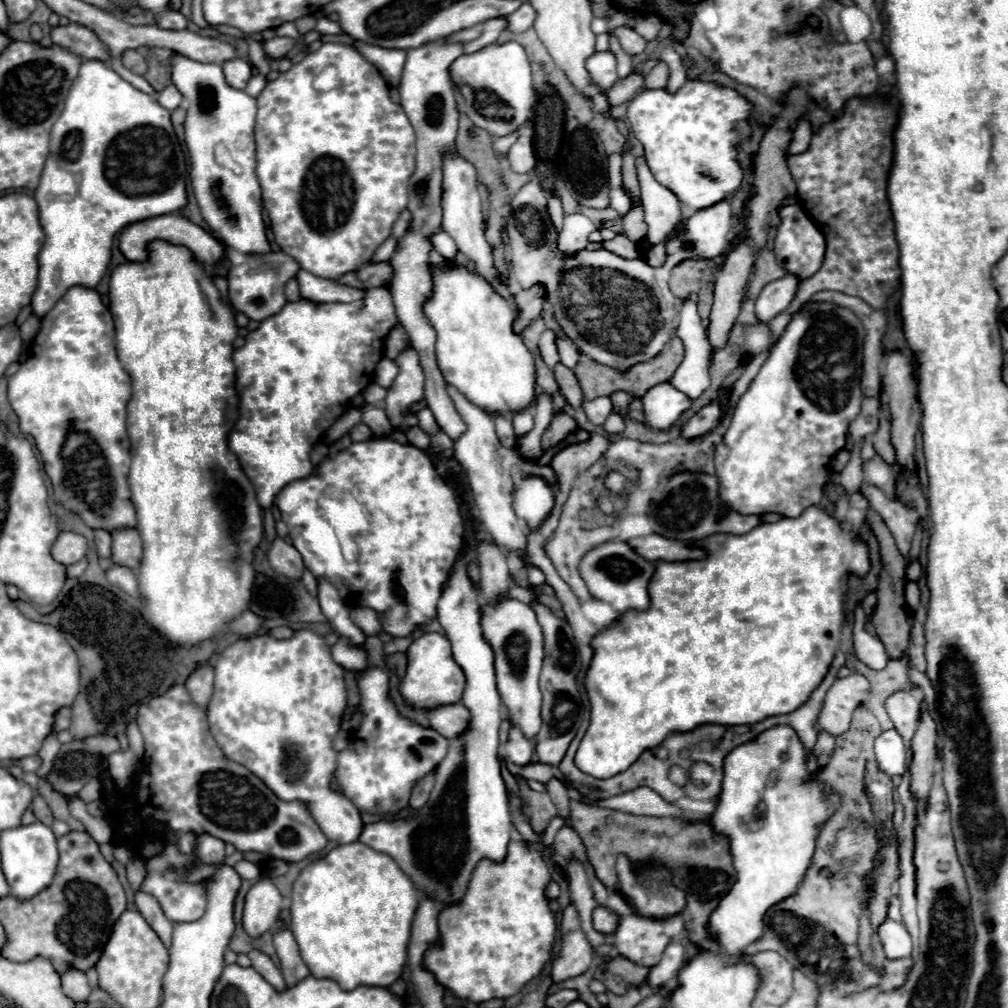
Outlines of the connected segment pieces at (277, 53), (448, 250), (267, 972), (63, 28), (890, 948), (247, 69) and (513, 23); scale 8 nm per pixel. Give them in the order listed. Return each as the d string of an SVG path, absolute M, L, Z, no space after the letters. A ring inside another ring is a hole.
M274 37L274 39L270 39L270 41L264 41L264 53L268 55L268 57L272 57L272 59L276 59L276 57L284 57L288 51L290 51L290 47L294 47L294 39L290 39L290 37Z
M440 229L440 231L436 231L436 233L432 233L430 235L430 243L432 243L432 247L442 255L442 257L446 257L446 259L454 259L454 255L456 255L456 243L452 241L452 237L448 237L448 233L444 231L444 229Z
M250 951L248 957L252 959L252 967L254 967L276 991L284 991L284 989L286 989L286 983L284 983L284 979L282 979L280 969L274 967L274 963L270 961L268 955L264 955L264 953L260 953L260 951Z
M70 23L70 25L56 25L50 29L52 43L66 47L68 51L92 59L92 61L104 61L110 63L110 51L108 47L92 33L88 27Z
M886 917L884 923L878 927L878 937L882 941L882 947L884 947L884 953L888 959L910 957L912 941L902 923L896 923L890 917Z
M232 59L232 61L226 61L222 65L224 69L224 77L228 81L228 85L232 85L234 89L244 89L248 79L252 77L252 65L244 59Z
M528 3L520 5L516 11L512 11L508 15L502 15L502 19L506 21L506 29L512 31L512 33L522 33L528 27L532 27L534 17L536 17L536 13L534 13L534 9Z

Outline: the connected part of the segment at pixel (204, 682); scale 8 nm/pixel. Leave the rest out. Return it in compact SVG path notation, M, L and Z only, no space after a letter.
M200 665L192 671L192 675L186 679L186 689L196 705L206 709L208 697L212 695L212 681L214 681L214 671L210 665Z

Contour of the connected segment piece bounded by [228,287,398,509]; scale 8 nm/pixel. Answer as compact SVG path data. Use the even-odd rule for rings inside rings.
M376 287L376 289L368 289L366 293L366 299L362 303L362 307L354 307L354 305L346 305L346 303L314 303L314 301L308 301L308 299L300 299L300 301L294 301L294 303L286 303L284 309L268 319L264 319L260 323L260 327L256 331L250 331L246 335L246 345L236 349L232 359L236 363L236 391L238 391L238 399L240 399L240 419L238 423L246 423L250 421L252 423L252 433L244 431L238 427L238 423L234 425L234 429L230 431L230 437L228 437L228 447L230 451L238 457L246 477L252 481L254 489L256 489L256 497L258 497L258 503L260 507L270 507L276 493L296 481L296 479L304 479L312 473L312 461L310 461L310 451L314 449L314 445L320 441L320 437L324 435L324 431L328 427L332 427L332 423L342 417L348 409L350 409L350 401L354 395L358 395L362 389L366 389L366 385L372 381L374 377L374 369L378 365L378 361L382 359L384 355L384 339L388 337L388 333L398 325L398 319L396 319L396 311L394 311L394 305L392 305L392 295L386 287Z

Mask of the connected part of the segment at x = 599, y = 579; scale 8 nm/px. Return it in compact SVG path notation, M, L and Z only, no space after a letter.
M608 541L604 545L590 549L580 563L580 575L590 595L594 599L606 601L618 613L624 613L628 609L646 609L650 605L648 581L652 573L654 573L654 563L644 561L622 541Z

